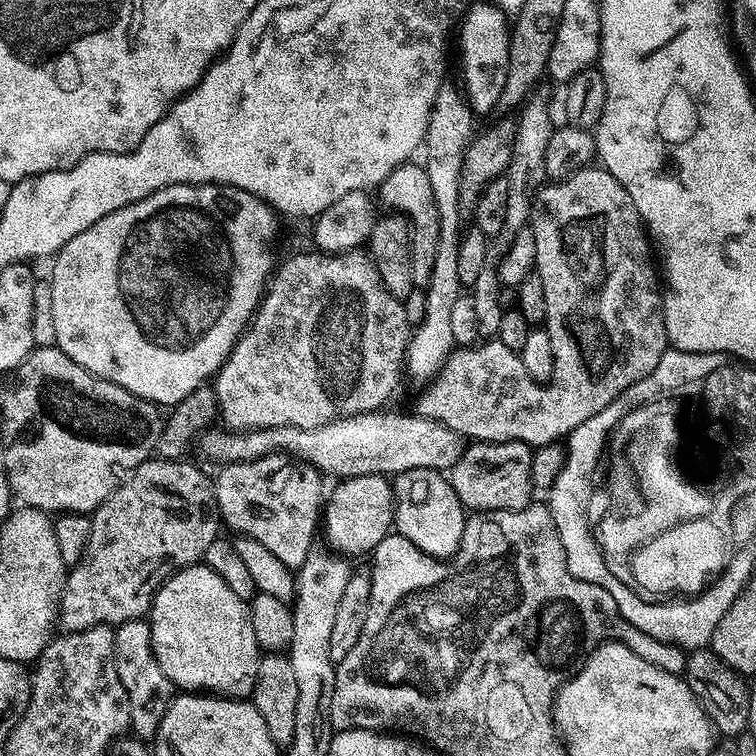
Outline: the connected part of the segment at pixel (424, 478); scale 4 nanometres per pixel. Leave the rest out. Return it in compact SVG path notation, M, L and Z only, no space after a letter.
M415 468L401 472L394 480L394 495L394 528L399 535L410 538L410 542L414 542L418 550L435 560L444 562L459 553L466 509L458 494L454 494L451 479L443 471L435 468Z

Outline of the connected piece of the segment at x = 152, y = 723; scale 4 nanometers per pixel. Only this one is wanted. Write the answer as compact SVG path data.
M147 619L128 620L115 629L114 666L118 670L118 678L122 678L122 686L126 686L126 698L130 698L130 732L137 740L155 741L158 726L162 726L162 718L174 699L174 685L166 674L162 674L162 666L158 666L158 658L152 649L152 626Z

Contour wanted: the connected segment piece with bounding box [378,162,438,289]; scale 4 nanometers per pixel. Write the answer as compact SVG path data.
M409 162L400 164L395 170L380 183L378 189L380 200L385 204L387 211L392 214L399 214L406 218L410 225L410 278L417 288L427 288L430 282L430 274L434 274L434 254L438 254L438 206L434 206L434 190L430 190L430 178L426 174L423 163Z

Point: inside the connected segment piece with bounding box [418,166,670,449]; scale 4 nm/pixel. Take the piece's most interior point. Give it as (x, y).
(604, 308)

